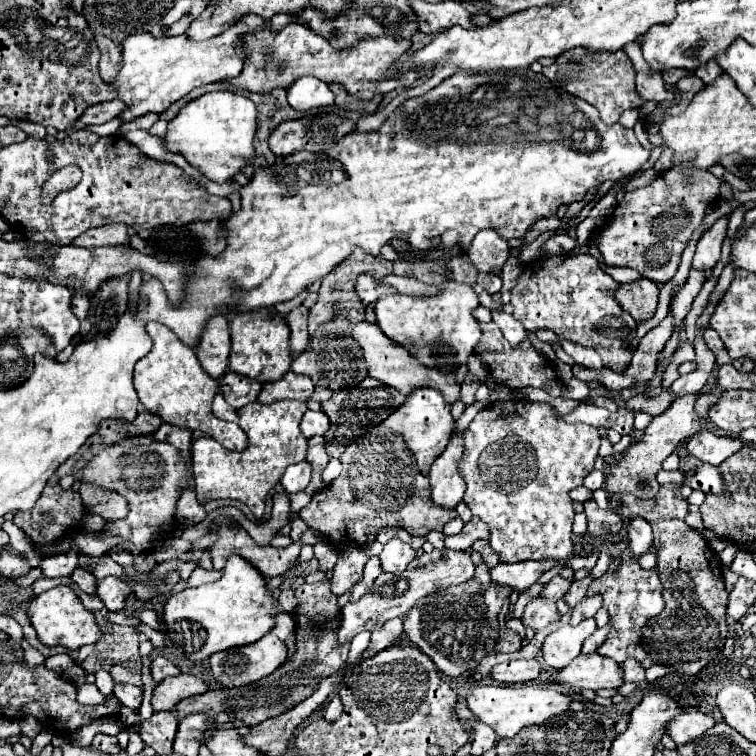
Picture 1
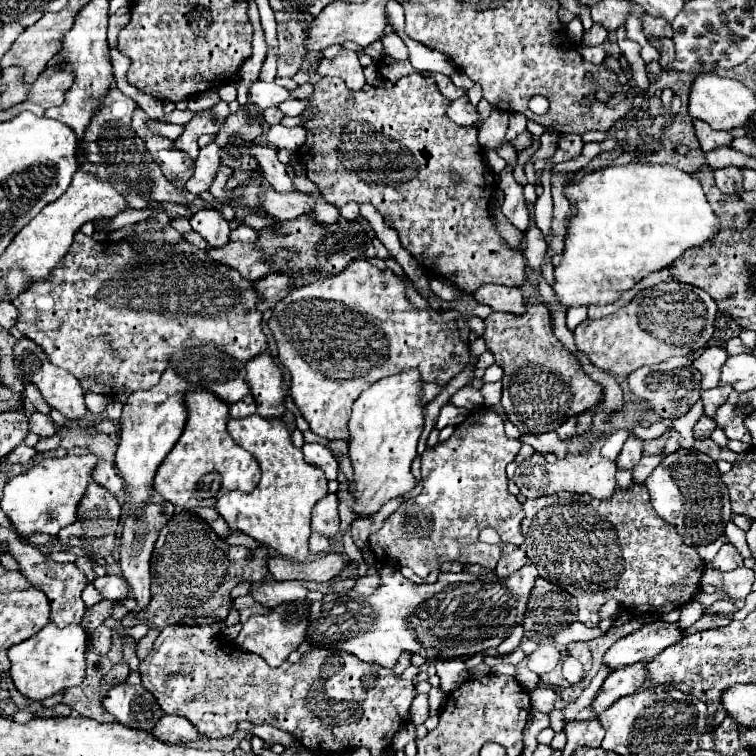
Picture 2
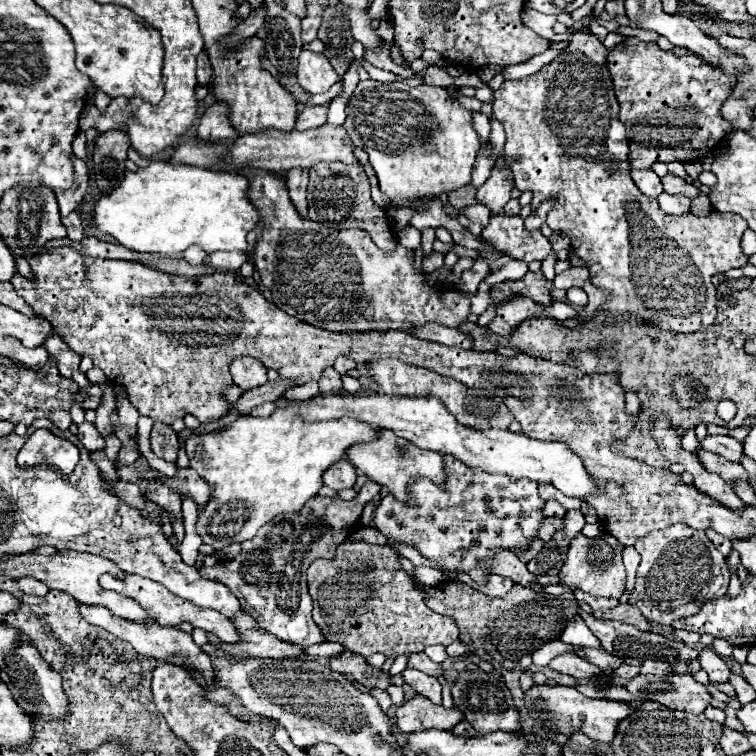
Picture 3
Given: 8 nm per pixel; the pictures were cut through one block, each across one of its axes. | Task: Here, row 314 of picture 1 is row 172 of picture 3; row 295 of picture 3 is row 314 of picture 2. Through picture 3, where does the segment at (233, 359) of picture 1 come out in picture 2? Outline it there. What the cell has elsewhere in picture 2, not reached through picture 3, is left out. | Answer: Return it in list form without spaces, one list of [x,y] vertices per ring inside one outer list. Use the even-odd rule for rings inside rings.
[[[352,260],[342,272],[294,288],[282,298],[268,320],[268,328],[274,334],[278,346],[278,360],[290,370],[292,386],[290,396],[300,410],[302,418],[310,424],[310,430],[328,440],[348,440],[348,420],[354,400],[384,376],[392,376],[402,370],[416,368],[424,382],[446,384],[450,382],[470,360],[470,328],[466,316],[456,310],[436,312],[418,310],[404,294],[404,284],[390,270],[380,270],[366,260]]]

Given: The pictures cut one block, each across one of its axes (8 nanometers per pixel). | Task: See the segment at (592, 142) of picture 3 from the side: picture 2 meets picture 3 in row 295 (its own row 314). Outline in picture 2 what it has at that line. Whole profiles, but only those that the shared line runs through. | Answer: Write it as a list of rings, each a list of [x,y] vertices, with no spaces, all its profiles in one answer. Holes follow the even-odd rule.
[[[672,280],[640,290],[628,306],[610,316],[584,320],[574,338],[578,336],[578,350],[586,352],[594,366],[628,378],[630,372],[642,366],[660,364],[672,356],[688,356],[692,350],[704,348],[714,334],[716,312],[716,302],[708,292]]]

